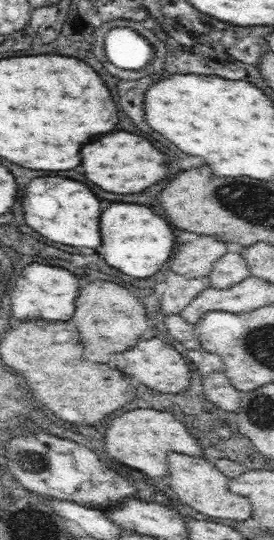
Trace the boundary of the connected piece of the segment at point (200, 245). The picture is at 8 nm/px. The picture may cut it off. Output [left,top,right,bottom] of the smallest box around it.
[171,235,225,278]

